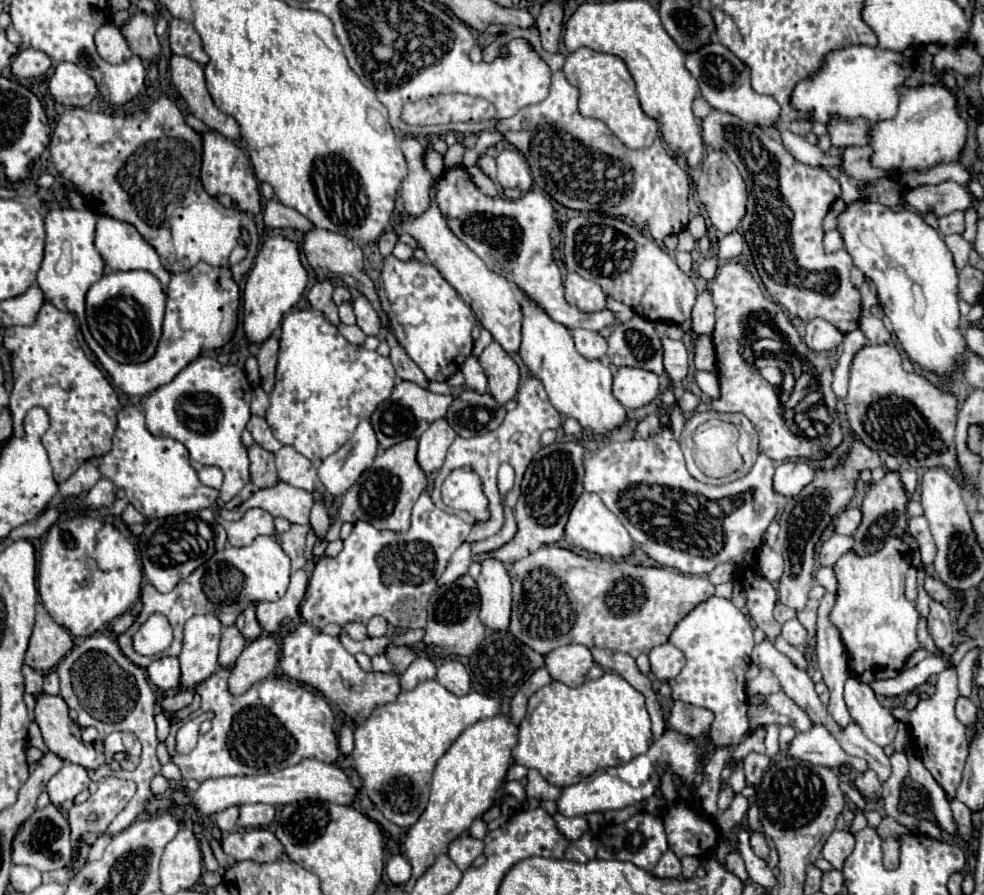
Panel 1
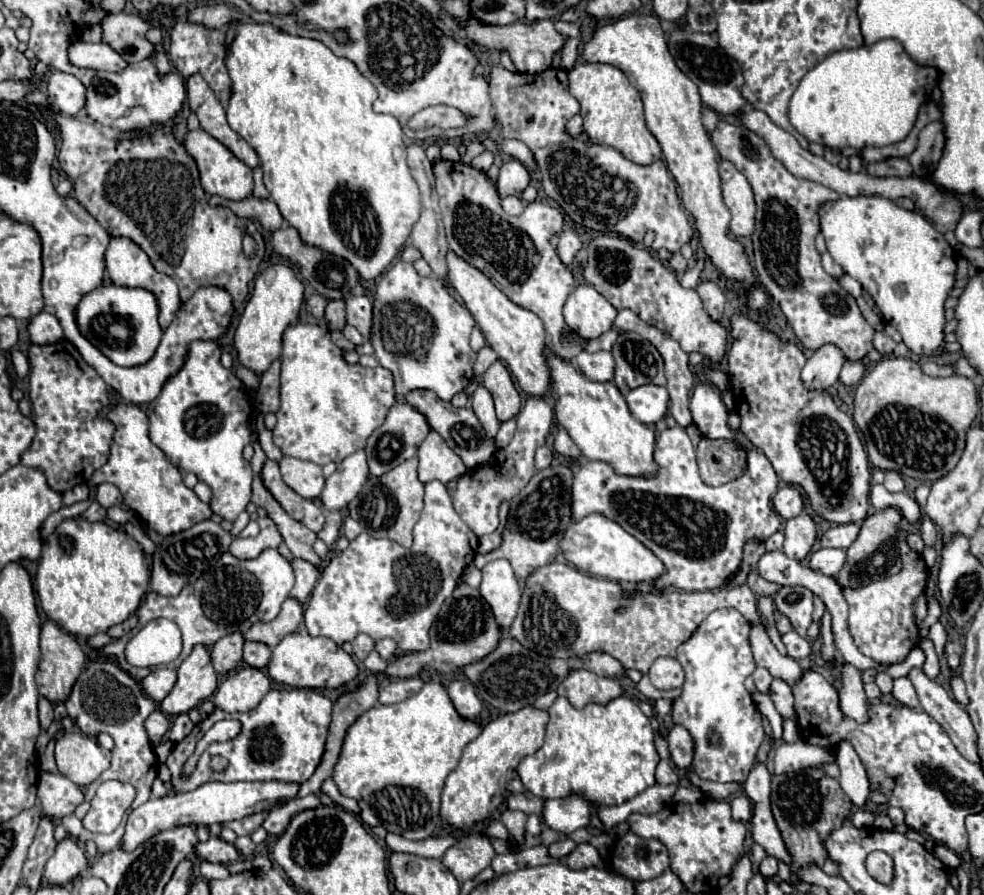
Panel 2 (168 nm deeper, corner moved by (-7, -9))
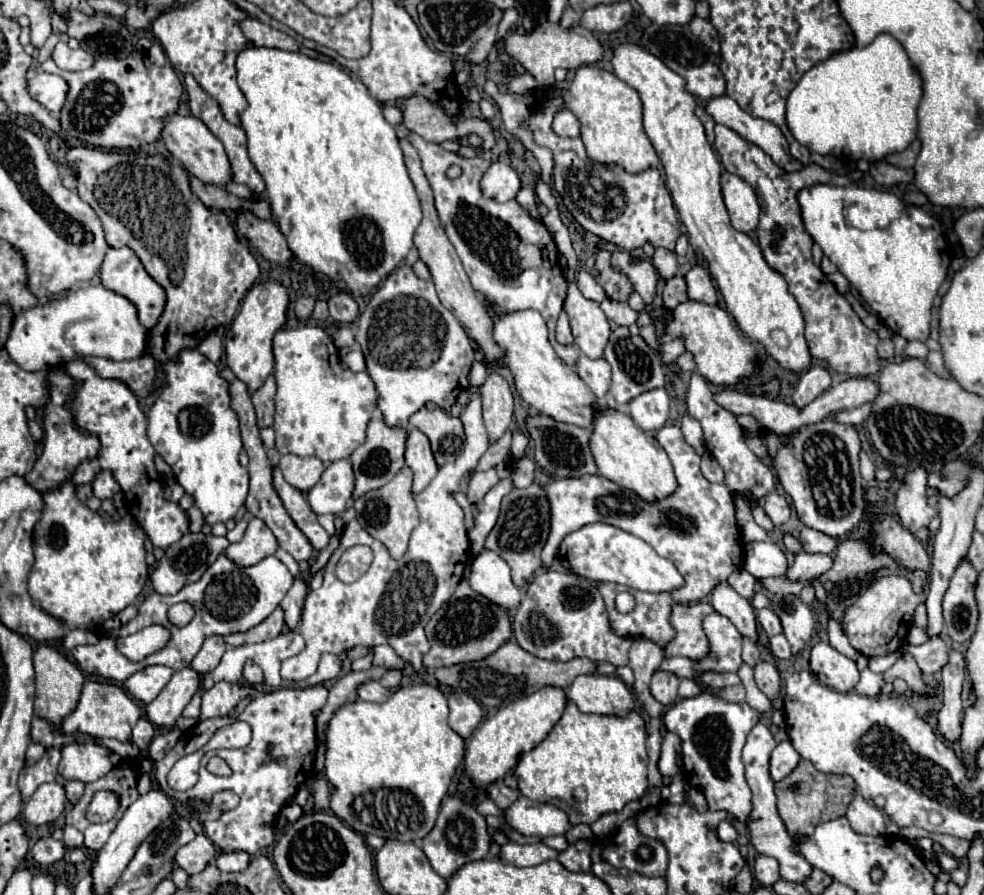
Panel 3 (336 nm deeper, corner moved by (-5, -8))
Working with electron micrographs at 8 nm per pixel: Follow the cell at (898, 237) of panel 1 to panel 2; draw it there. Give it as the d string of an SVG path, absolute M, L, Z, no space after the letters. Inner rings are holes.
M858 195L858 197L840 197L828 201L820 207L820 233L826 239L828 253L844 269L846 275L854 277L862 289L874 299L876 309L886 323L898 329L906 347L924 357L942 355L944 347L944 301L954 285L956 275L956 253L946 243L932 223L916 211L908 211L892 203L882 195Z

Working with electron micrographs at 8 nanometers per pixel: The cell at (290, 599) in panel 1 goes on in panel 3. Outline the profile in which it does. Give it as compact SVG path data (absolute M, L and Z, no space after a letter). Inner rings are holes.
M280 606L258 626L246 630L246 632L234 632L224 636L228 646L242 646L242 644L258 644L258 642L266 642L270 638L276 638L278 634L282 634L286 628L284 622L284 610L280 610Z

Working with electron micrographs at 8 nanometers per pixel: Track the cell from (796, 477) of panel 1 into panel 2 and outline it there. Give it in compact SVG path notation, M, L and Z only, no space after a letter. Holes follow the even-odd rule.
M780 485L780 489L776 491L772 503L774 503L774 511L776 511L782 519L798 517L798 515L804 511L802 497L800 497L800 493L798 493L792 485Z

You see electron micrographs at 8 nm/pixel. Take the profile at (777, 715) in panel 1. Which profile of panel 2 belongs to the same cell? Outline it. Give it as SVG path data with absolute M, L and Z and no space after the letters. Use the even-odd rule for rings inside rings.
M774 679L770 685L770 699L774 701L778 713L782 717L794 717L794 697L790 685L782 679Z

